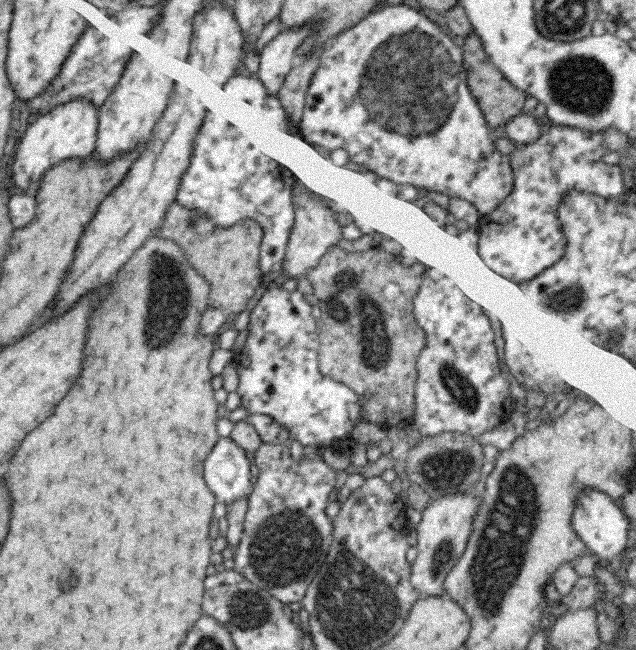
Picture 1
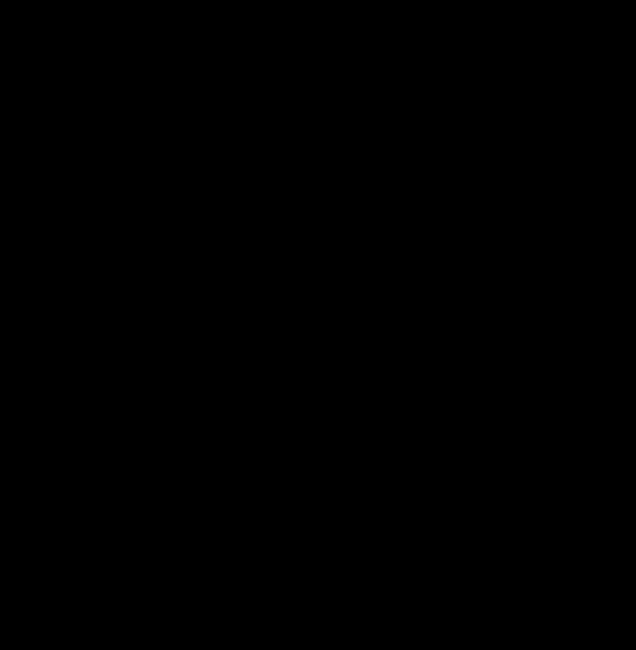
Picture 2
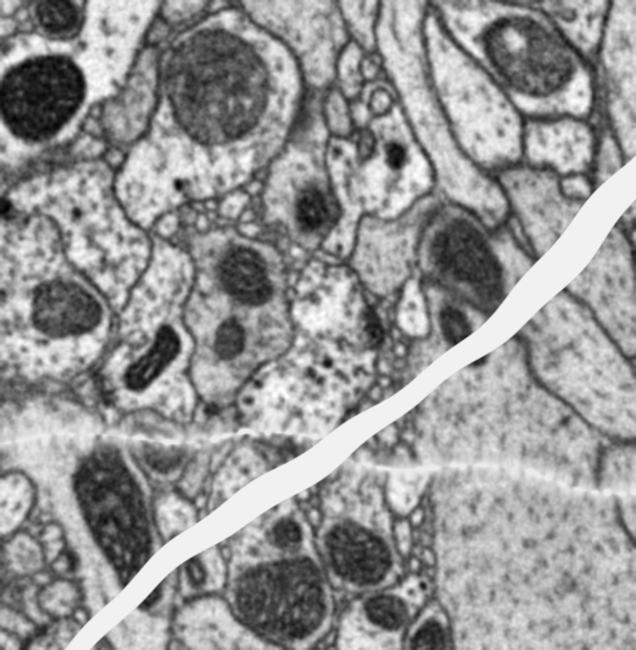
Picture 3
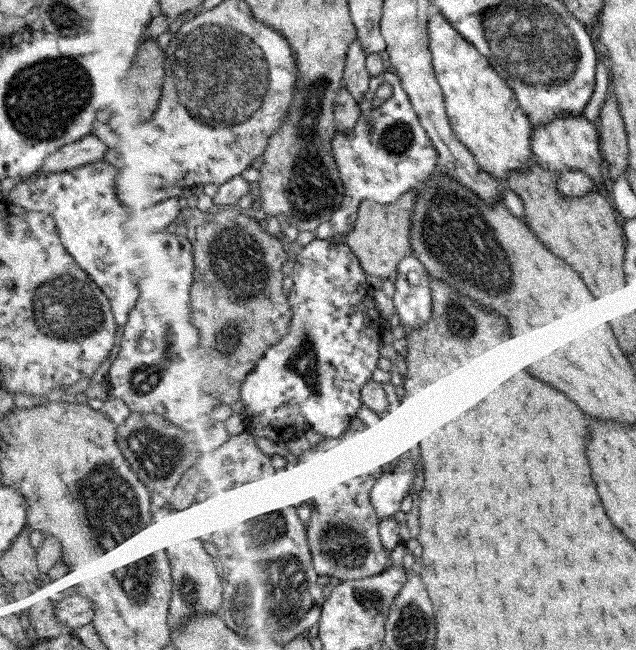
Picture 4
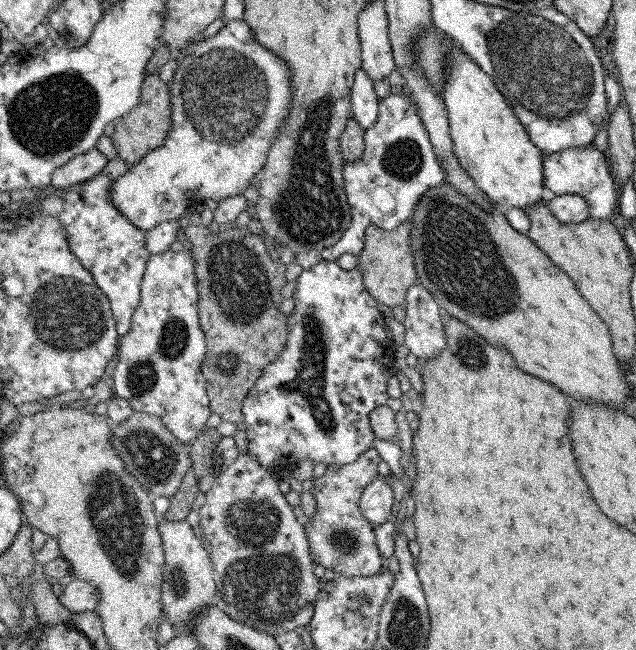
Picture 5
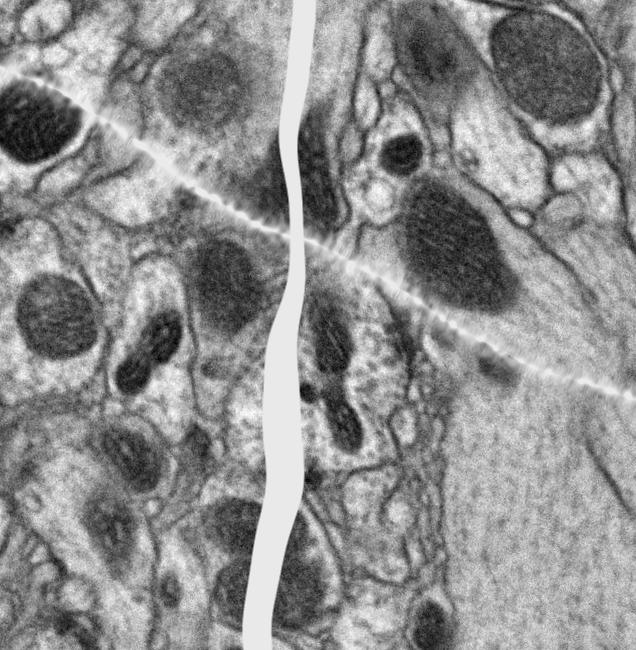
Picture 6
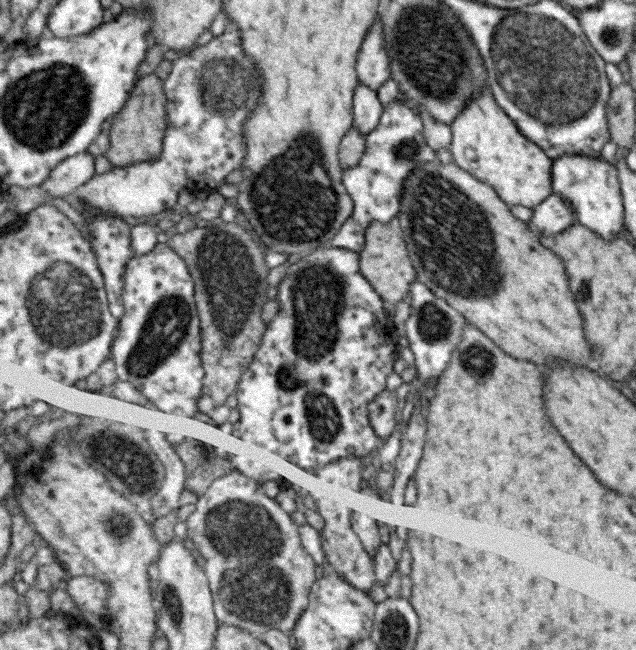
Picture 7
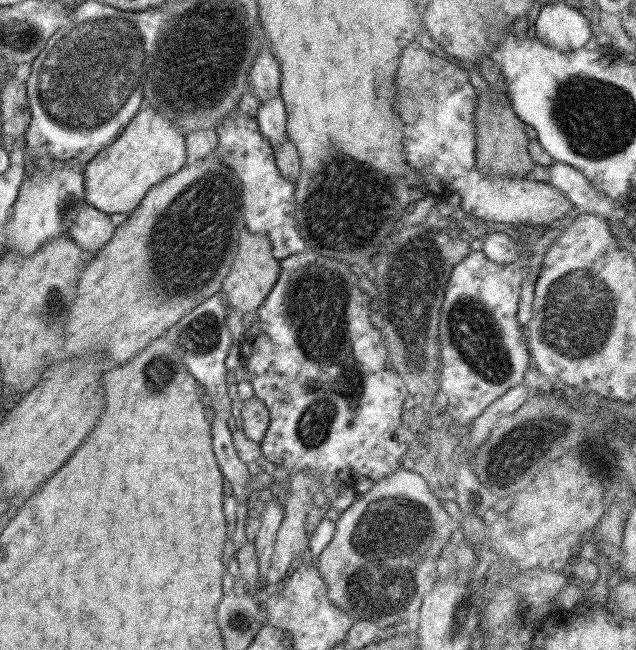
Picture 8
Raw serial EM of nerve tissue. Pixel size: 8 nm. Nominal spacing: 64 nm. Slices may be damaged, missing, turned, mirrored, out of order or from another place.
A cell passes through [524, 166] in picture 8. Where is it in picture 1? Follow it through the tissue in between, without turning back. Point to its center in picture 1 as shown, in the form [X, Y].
[498, 102]

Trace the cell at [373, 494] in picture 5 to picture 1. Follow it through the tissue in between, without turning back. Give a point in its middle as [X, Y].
[226, 471]

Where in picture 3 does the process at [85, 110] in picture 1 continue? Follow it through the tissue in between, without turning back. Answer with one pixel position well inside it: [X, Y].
[565, 144]

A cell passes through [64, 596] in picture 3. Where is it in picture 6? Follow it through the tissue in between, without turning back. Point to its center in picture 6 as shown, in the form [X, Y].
[77, 596]

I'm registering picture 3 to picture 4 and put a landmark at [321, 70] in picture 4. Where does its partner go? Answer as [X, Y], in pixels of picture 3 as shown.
[313, 78]

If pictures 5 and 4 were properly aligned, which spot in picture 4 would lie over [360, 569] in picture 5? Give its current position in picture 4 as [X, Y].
[363, 570]

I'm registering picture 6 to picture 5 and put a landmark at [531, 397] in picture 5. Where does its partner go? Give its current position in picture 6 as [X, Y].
[561, 402]

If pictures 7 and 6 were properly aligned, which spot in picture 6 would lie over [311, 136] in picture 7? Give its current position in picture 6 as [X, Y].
[310, 139]

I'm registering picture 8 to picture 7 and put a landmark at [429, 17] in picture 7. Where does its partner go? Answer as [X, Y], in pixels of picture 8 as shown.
[207, 19]

